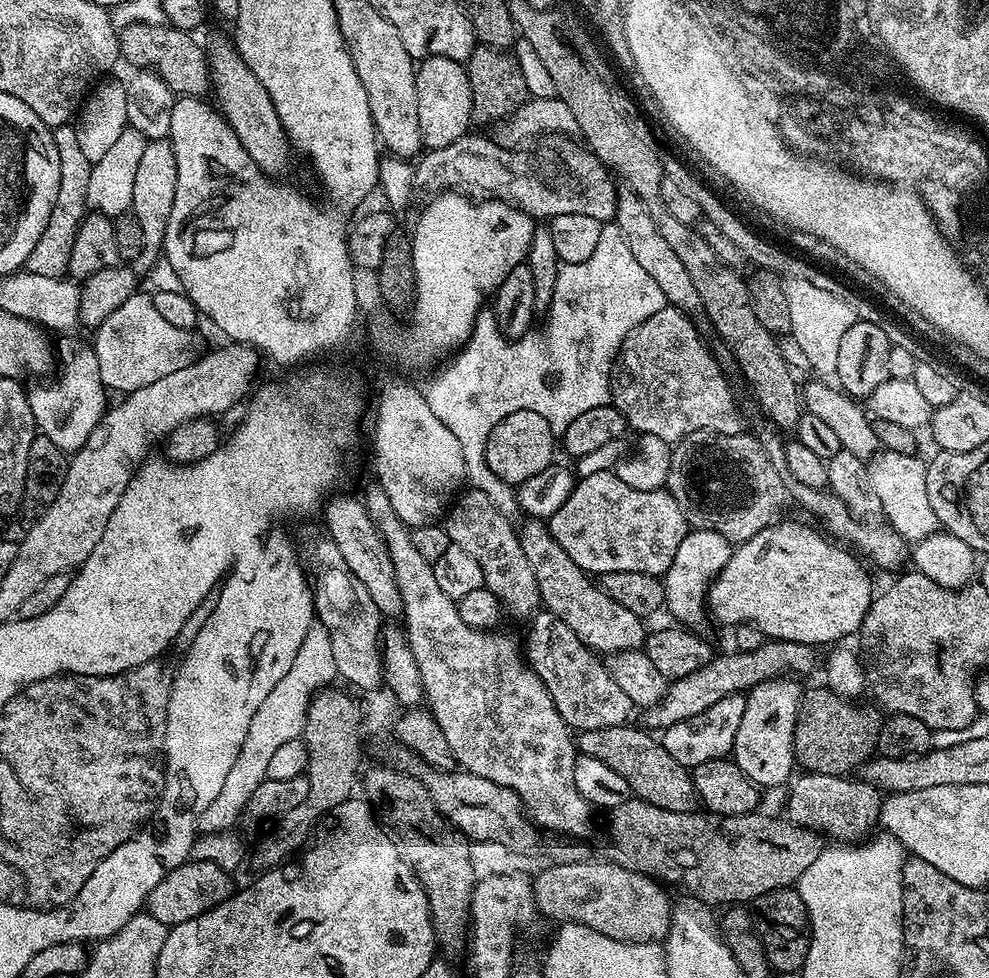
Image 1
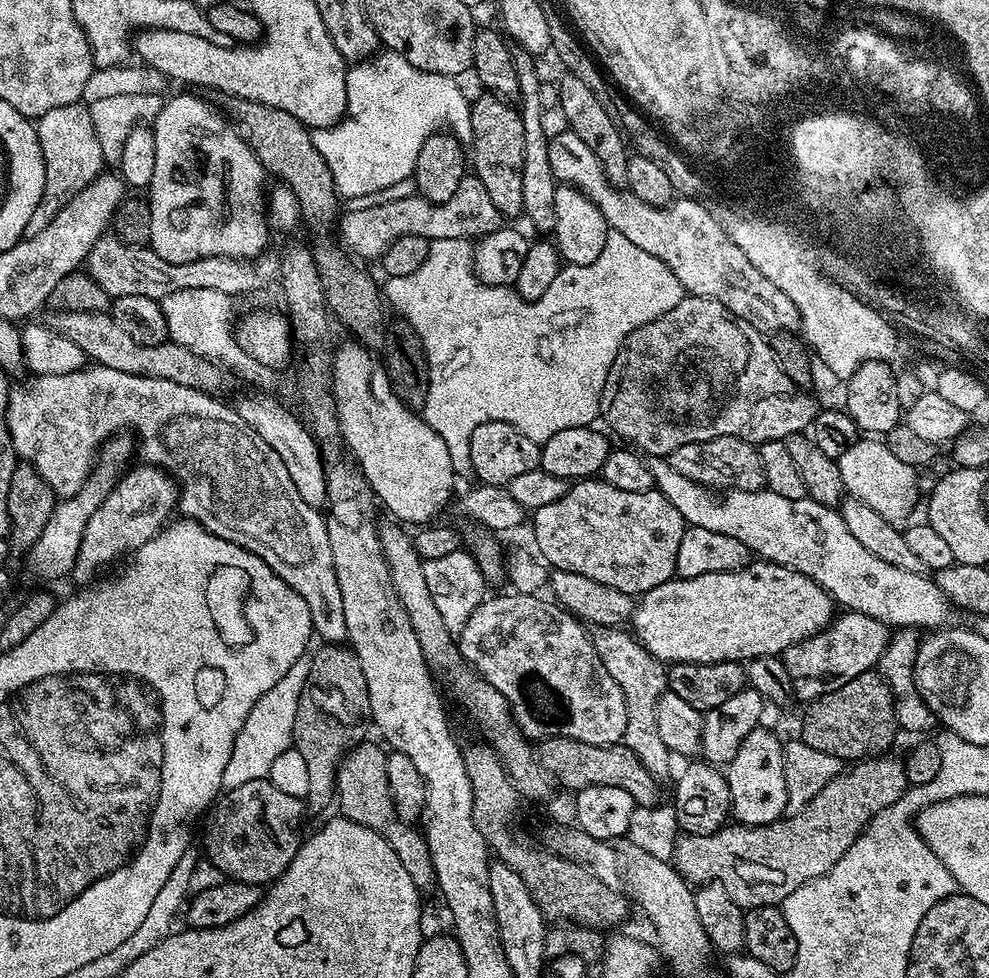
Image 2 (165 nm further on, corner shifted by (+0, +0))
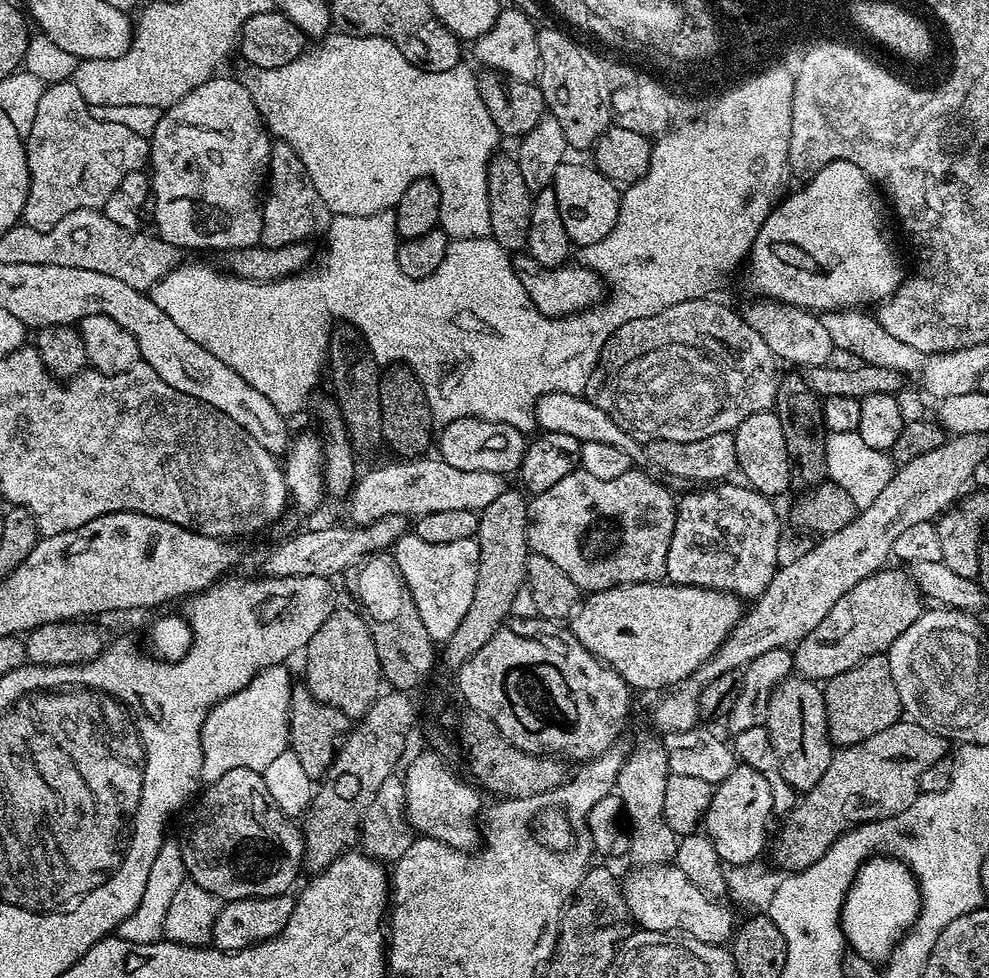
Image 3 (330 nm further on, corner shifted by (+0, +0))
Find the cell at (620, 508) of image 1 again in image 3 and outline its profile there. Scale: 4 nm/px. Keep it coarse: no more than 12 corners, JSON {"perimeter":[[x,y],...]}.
{"perimeter":[[633,470],[528,500],[529,549],[584,594],[666,577],[677,501]]}

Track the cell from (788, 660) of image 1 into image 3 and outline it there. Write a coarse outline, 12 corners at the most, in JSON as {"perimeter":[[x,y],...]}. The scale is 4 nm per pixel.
{"perimeter":[[907,571],[858,582],[795,645],[827,682],[885,655],[922,611]]}

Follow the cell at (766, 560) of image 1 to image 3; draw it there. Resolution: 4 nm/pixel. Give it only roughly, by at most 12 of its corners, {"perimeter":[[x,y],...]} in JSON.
{"perimeter":[[671,582],[591,593],[570,631],[629,689],[671,689],[741,597]]}

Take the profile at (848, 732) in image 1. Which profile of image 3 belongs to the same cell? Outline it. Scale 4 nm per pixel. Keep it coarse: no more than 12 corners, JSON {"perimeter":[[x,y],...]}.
{"perimeter":[[887,655],[830,678],[828,739],[866,742],[902,719]]}

